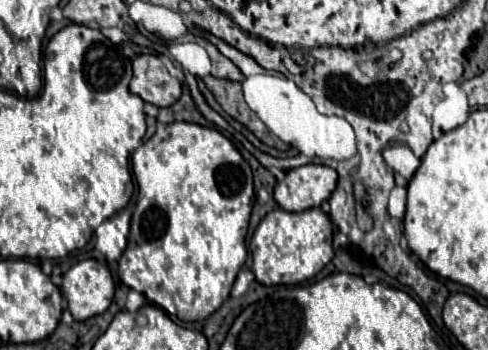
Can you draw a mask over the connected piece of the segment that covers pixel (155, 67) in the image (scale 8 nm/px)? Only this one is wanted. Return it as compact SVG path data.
M142 54L134 60L134 78L130 82L130 92L138 94L144 102L154 106L172 106L180 94L180 82L170 76L164 62L154 54Z

